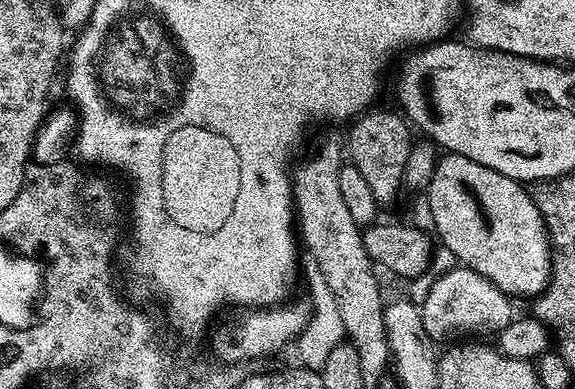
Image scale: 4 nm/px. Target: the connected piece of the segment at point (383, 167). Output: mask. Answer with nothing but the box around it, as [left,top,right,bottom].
[348,108,412,204]

